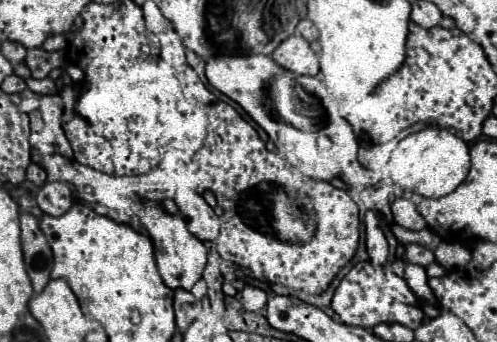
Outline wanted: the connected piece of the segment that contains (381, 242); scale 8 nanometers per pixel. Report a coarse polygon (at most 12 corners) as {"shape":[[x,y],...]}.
{"shape":[[366,213],[366,249],[372,263],[388,257],[378,217]]}

